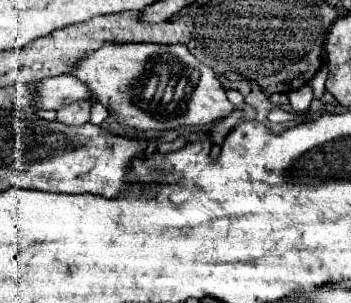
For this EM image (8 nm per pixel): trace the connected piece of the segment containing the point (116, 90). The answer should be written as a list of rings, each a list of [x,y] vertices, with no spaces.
[[[108,41],[94,53],[86,53],[70,75],[88,85],[94,103],[104,105],[116,121],[136,129],[208,125],[234,111],[214,71],[202,65],[184,45],[114,45]]]

